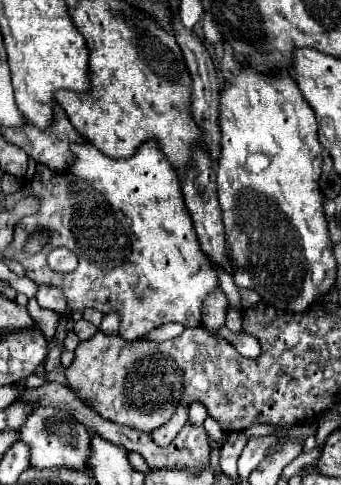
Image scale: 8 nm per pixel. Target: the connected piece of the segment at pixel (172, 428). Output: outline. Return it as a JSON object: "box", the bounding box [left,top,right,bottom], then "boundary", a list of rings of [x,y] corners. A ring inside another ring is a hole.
{"box":[150,408,188,446],"boundary":[[[180,408],[180,410],[176,412],[176,416],[172,416],[172,420],[170,420],[168,424],[156,428],[156,430],[150,434],[152,440],[154,440],[158,446],[168,446],[168,444],[176,438],[176,434],[184,428],[186,416],[188,416],[188,408]]]}

